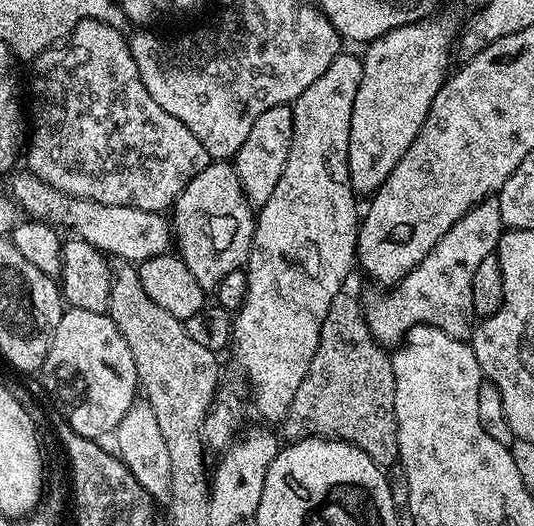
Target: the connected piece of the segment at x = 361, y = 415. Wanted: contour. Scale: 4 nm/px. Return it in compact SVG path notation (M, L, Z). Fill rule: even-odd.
M346 290L336 294L336 298L332 298L328 318L324 318L312 366L304 382L300 382L300 390L296 390L292 406L288 406L286 419L281 421L280 428L286 431L285 439L293 442L307 440L313 436L325 436L335 440L346 440L352 446L364 450L364 454L368 454L368 458L372 458L372 462L376 462L379 468L389 469L399 463L395 398L396 378L391 353L376 342L372 330L366 325L366 313L360 300L349 296L349 291Z

